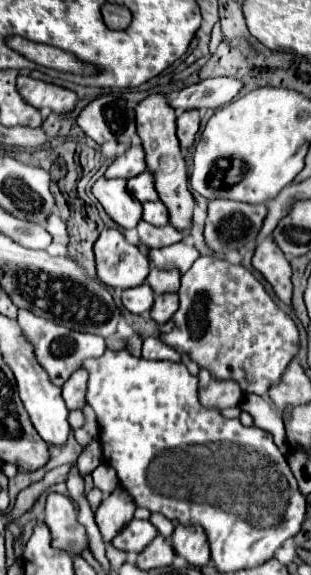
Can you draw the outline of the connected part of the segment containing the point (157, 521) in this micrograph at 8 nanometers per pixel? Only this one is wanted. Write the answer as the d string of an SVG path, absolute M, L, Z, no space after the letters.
M151 514L151 518L149 518L153 524L155 524L155 528L159 530L159 534L161 536L167 536L167 538L171 538L171 534L173 534L173 522L171 520L167 520L163 514Z

